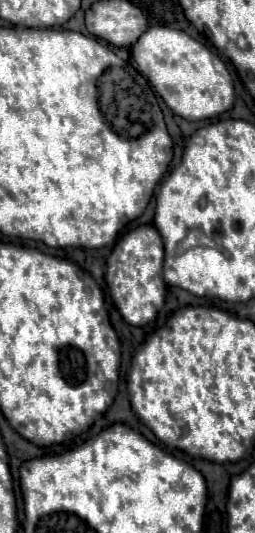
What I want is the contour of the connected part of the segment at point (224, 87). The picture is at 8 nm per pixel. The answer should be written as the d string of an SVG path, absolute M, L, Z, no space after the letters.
M164 25L148 27L148 31L144 31L144 35L134 43L132 57L164 103L188 121L212 119L234 107L232 77L222 59L180 29Z

